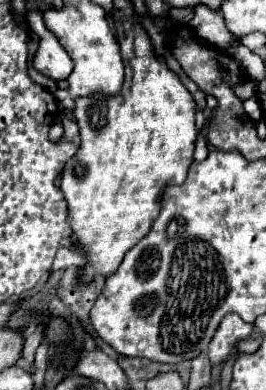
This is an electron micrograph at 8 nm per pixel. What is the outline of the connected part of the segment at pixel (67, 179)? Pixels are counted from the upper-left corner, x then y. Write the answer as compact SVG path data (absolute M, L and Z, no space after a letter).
M121 20L115 22L115 30L125 66L125 82L117 96L93 92L91 96L75 100L73 116L79 124L81 146L77 154L65 164L61 180L61 192L69 204L73 234L77 236L79 248L89 260L81 274L83 282L91 282L97 274L113 274L123 262L125 252L131 250L137 240L147 236L153 220L157 218L163 188L185 182L197 140L195 100L183 86L181 78L155 56L145 28L137 20Z

